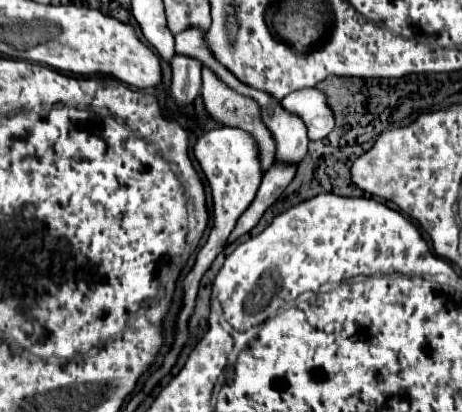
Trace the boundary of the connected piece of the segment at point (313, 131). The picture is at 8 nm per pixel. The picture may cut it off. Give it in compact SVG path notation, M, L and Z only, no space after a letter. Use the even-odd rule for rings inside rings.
M314 87L286 95L280 105L284 111L298 115L304 121L310 141L324 139L334 129L334 115L326 105L324 95L320 95L320 91L316 91Z

